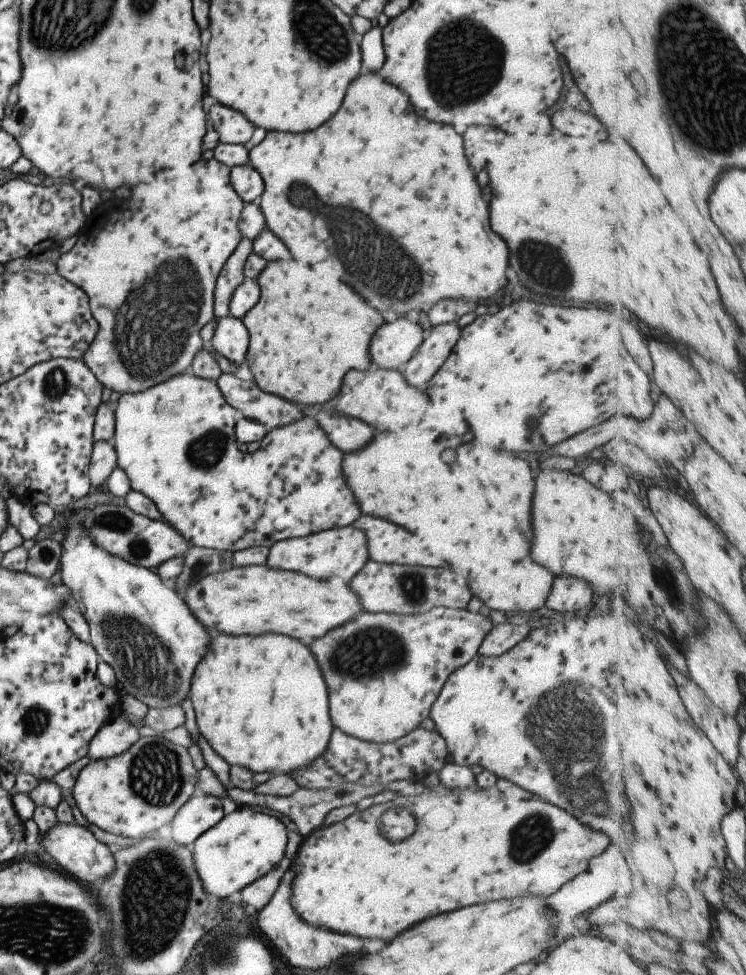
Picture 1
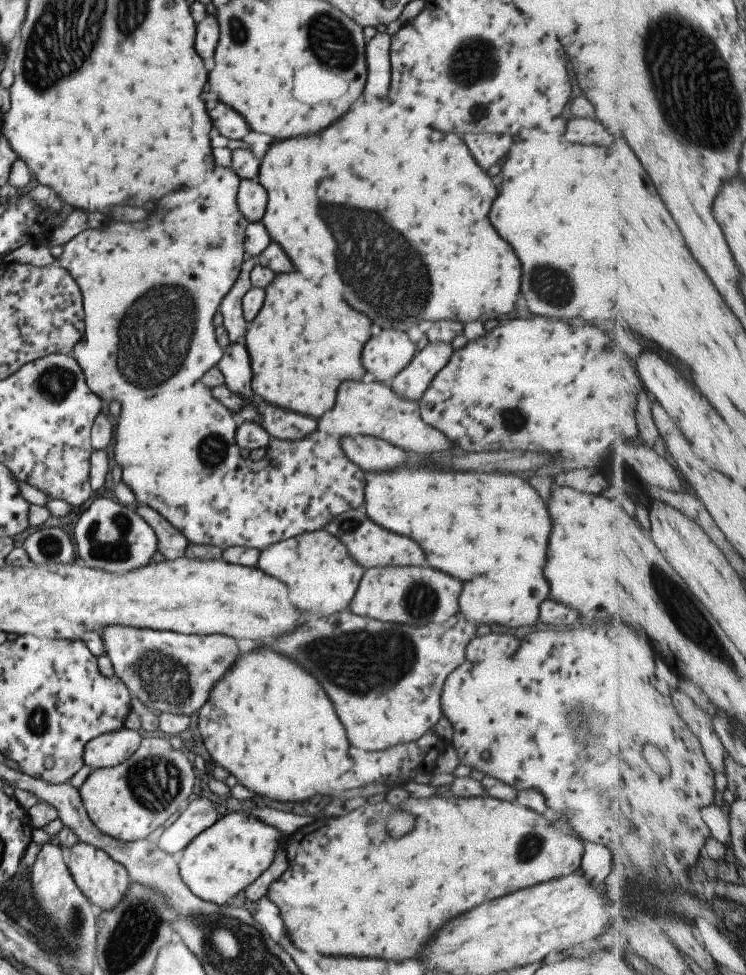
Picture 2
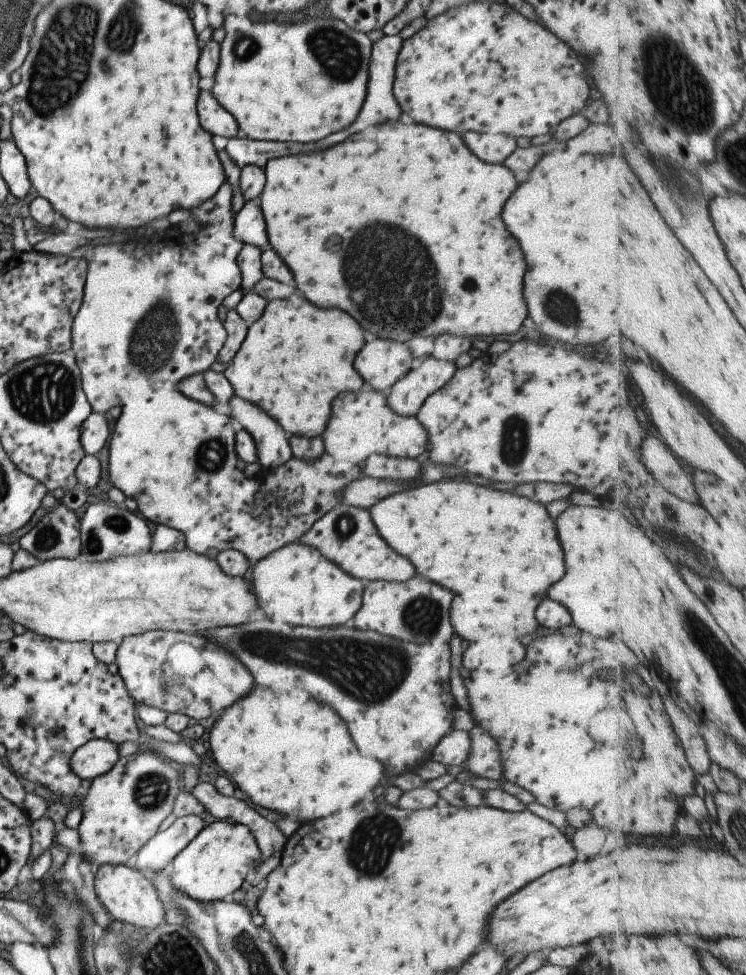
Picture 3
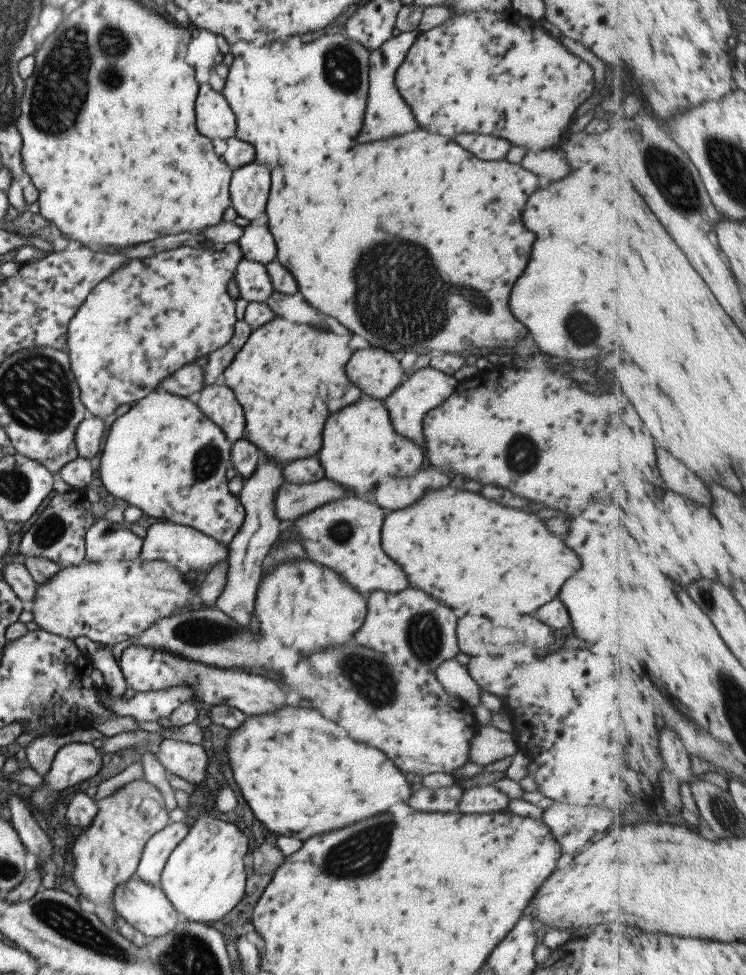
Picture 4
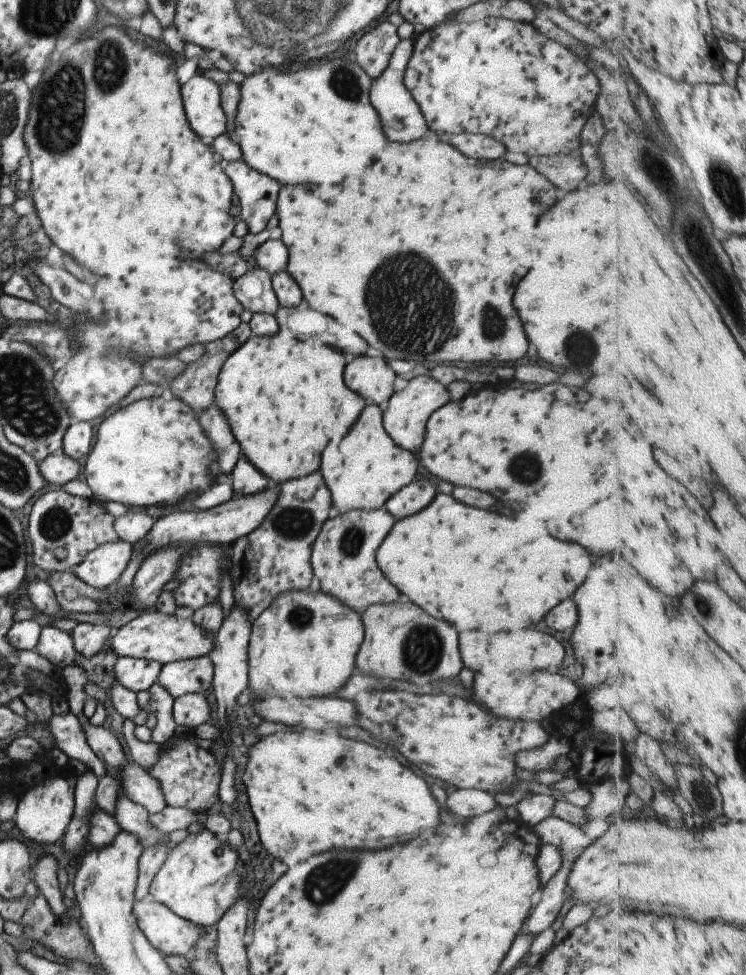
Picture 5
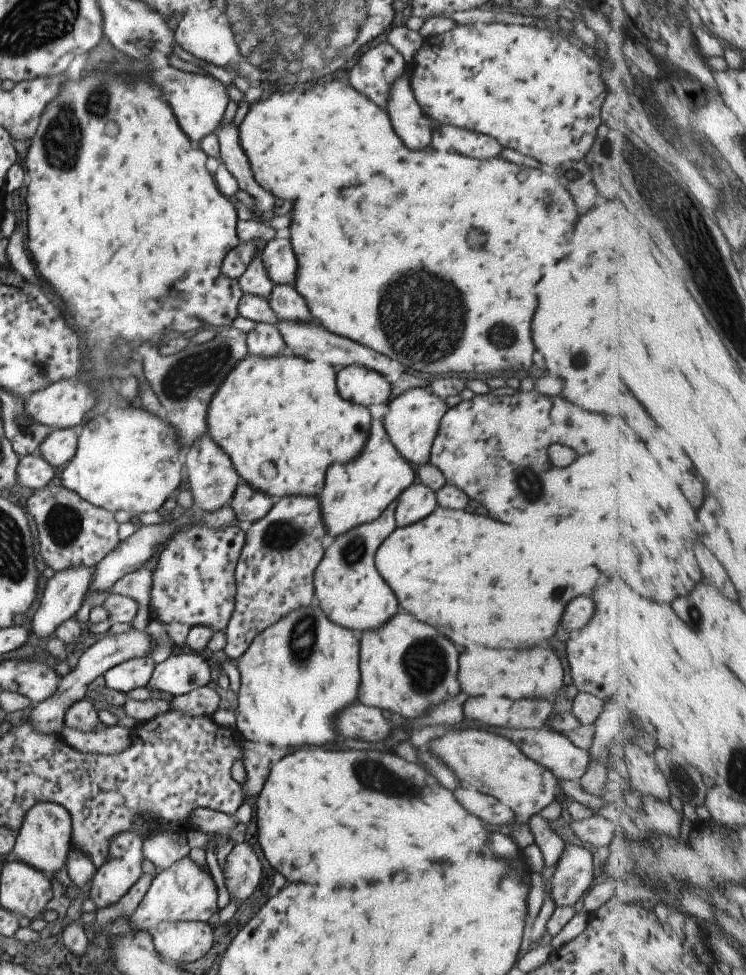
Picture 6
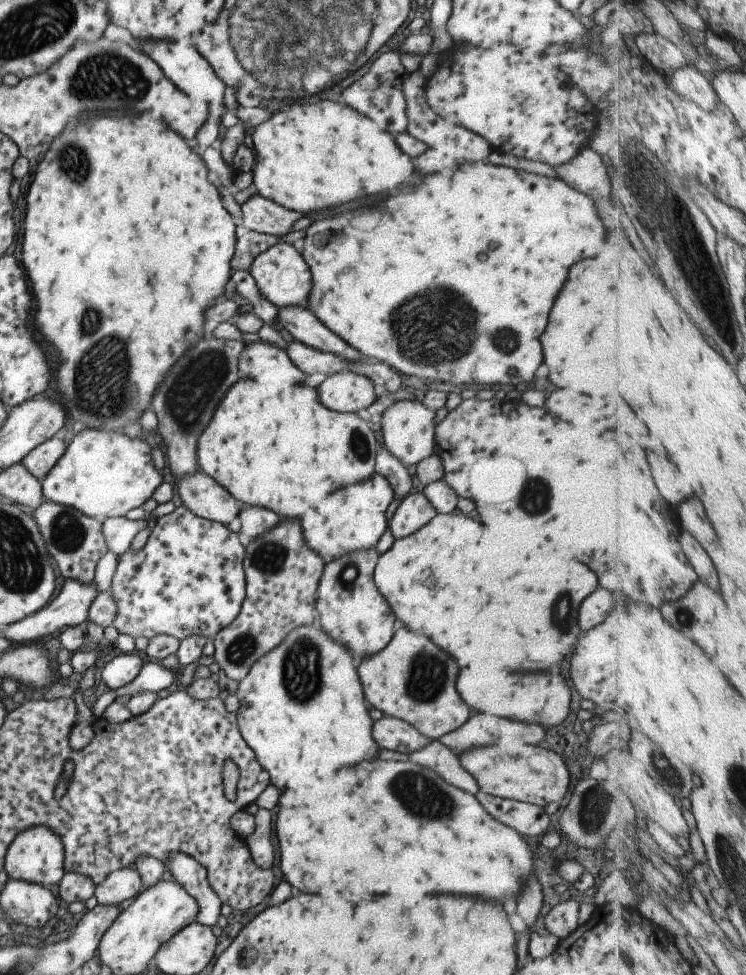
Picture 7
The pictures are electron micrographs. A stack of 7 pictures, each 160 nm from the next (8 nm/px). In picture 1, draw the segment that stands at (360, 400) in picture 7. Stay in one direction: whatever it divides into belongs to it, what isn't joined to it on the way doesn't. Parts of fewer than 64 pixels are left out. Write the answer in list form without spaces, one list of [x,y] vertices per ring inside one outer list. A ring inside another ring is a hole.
[[[401,316],[373,334],[369,346],[371,360],[381,368],[400,370],[415,354],[424,334],[419,323]]]

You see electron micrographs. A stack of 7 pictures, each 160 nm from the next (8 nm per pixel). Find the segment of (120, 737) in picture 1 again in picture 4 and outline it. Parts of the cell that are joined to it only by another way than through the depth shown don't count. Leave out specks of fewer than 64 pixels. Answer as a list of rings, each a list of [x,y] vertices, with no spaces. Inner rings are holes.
[[[73,742],[62,746],[55,753],[48,773],[43,777],[43,787],[33,788],[37,791],[32,793],[32,803],[40,808],[41,812],[50,808],[53,810],[53,800],[64,800],[59,798],[60,792],[85,780],[91,780],[99,772],[99,768],[101,768],[101,755],[91,743]]]

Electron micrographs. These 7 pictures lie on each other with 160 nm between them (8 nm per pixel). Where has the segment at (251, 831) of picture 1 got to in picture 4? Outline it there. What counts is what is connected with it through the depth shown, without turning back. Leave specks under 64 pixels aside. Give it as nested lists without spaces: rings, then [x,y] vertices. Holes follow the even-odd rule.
[[[208,809],[193,810],[202,816],[191,821],[185,838],[169,853],[158,886],[184,920],[225,924],[223,916],[243,896],[246,868],[241,860],[247,850],[247,837],[235,824],[207,816],[211,813]]]

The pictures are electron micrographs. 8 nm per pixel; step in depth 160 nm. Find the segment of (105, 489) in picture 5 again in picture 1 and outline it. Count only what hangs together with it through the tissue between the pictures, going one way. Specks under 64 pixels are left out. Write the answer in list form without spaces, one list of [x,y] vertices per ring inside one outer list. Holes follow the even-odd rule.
[[[186,371],[171,375],[144,391],[120,394],[112,407],[114,411],[114,433],[111,442],[116,452],[116,466],[127,475],[130,488],[152,500],[162,516],[161,519],[167,521],[193,547],[207,547],[218,551],[230,550],[232,553],[249,547],[269,549],[272,544],[283,539],[306,537],[330,528],[351,525],[361,514],[352,492],[343,482],[341,452],[329,442],[325,433],[311,418],[301,418],[301,420],[290,422],[282,427],[268,428],[265,436],[259,441],[259,447],[256,451],[251,453],[240,452],[237,449],[238,442],[234,437],[237,412],[225,402],[216,381],[207,380]]]

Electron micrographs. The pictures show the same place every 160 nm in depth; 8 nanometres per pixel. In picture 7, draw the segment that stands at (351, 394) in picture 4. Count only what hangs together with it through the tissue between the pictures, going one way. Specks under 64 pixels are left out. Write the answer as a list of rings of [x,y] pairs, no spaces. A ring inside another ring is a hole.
[[[237,364],[237,376],[239,378],[228,388],[219,404],[215,407],[207,426],[197,437],[196,444],[196,457],[199,469],[213,478],[213,480],[216,480],[217,484],[225,488],[239,504],[269,509],[278,514],[281,519],[285,518],[285,516],[287,516],[287,519],[297,518],[297,516],[305,514],[309,508],[313,508],[315,504],[318,505],[333,489],[360,483],[368,479],[375,472],[374,460],[378,451],[378,444],[375,442],[375,436],[367,425],[367,421],[363,421],[356,413],[333,412],[333,410],[323,408],[319,404],[319,400],[317,400],[318,392],[315,390],[315,387],[311,388],[311,386],[304,384],[306,374],[303,374],[303,380],[299,384],[287,384],[289,376],[285,376],[285,374],[287,374],[287,370],[277,370],[273,366],[273,368],[267,368],[265,374],[249,378],[243,372],[239,372],[239,364]]]

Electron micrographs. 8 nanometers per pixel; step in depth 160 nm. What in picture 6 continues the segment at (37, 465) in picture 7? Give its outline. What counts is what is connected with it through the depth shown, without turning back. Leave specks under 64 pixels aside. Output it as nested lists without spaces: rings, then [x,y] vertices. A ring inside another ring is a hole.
[[[69,427],[51,430],[36,453],[39,453],[55,470],[60,470],[76,451],[77,432],[76,428]]]

